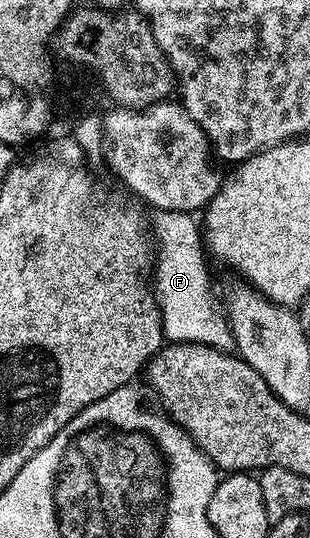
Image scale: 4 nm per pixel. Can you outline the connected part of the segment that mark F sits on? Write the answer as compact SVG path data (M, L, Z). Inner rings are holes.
M156 211L149 220L157 255L153 260L153 291L163 316L163 335L172 344L208 344L231 352L235 339L224 315L215 309L211 297L211 276L207 273L208 253L201 224L190 212Z

